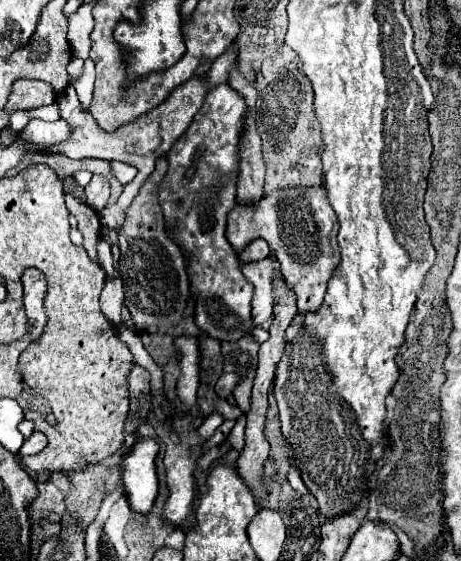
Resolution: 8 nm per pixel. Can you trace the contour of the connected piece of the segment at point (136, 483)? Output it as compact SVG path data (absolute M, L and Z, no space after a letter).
M135 433L137 441L123 457L123 485L129 507L137 515L147 515L153 509L153 503L159 493L157 481L157 465L155 459L159 455L159 443L153 437L143 437Z

